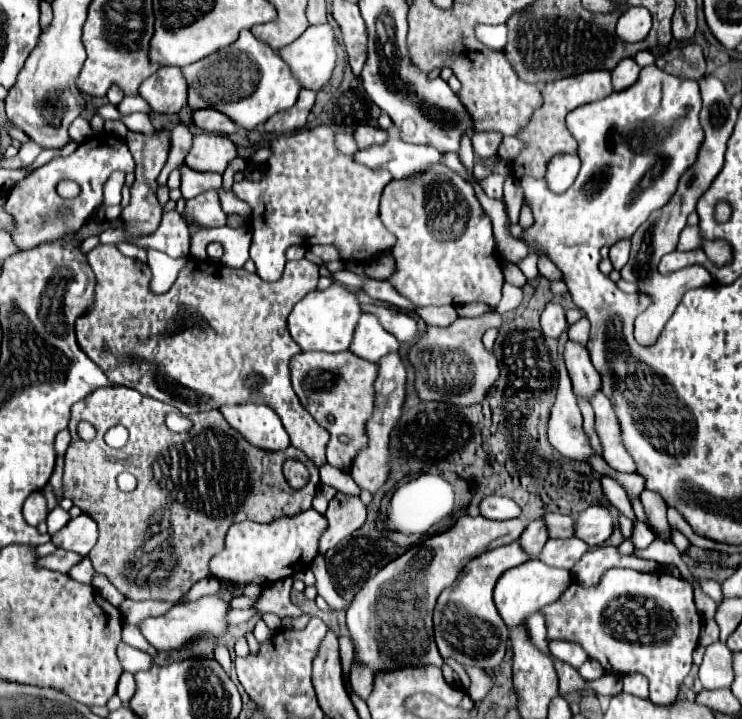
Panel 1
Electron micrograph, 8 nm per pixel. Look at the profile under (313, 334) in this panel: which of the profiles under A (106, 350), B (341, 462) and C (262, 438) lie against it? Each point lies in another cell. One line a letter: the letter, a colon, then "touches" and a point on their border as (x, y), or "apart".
A: touches (287, 318)
B: touches (326, 351)
C: apart

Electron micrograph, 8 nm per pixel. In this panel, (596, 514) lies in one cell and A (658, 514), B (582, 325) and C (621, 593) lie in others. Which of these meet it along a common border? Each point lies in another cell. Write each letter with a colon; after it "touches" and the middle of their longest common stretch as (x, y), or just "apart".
A: apart
B: apart
C: apart

